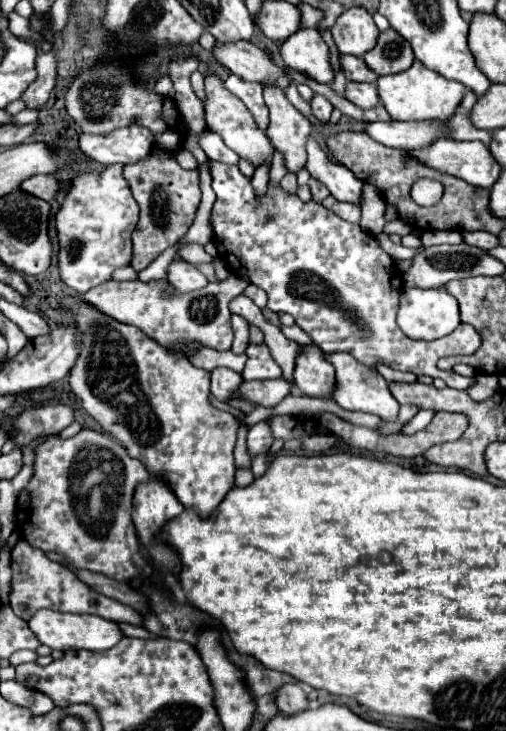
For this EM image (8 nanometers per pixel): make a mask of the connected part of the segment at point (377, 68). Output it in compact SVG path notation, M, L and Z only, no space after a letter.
M392 28L382 32L378 36L378 44L364 54L366 66L378 76L404 72L412 64L412 60L414 60L412 48Z

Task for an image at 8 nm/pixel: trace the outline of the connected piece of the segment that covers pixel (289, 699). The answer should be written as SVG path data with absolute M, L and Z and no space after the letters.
M288 684L284 686L280 692L278 692L278 700L276 700L280 712L284 714L298 714L298 712L304 712L308 710L308 700L304 696L304 690L298 686L298 684Z

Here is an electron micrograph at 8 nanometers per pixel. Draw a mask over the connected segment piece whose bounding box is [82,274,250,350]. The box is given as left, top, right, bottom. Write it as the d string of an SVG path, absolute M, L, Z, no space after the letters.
M232 274L224 282L208 284L204 290L196 290L192 294L176 294L168 292L168 284L164 282L104 282L92 290L88 290L82 298L86 304L94 306L102 314L140 328L146 336L156 340L160 346L196 340L214 350L230 350L232 344L232 326L230 326L230 300L242 294L248 286L248 278Z

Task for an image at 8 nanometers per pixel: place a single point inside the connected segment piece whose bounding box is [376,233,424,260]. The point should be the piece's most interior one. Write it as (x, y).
(396, 251)

